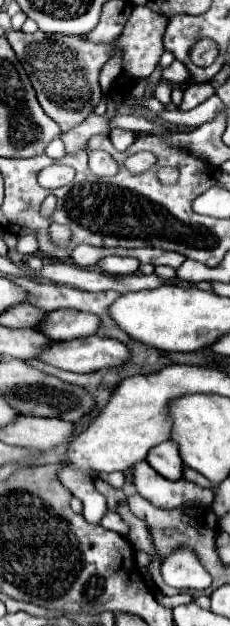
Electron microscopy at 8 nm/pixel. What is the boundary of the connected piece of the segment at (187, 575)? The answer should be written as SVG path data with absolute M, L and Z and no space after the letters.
M177 546L169 556L161 560L163 580L173 588L205 590L211 584L211 576L189 546Z

